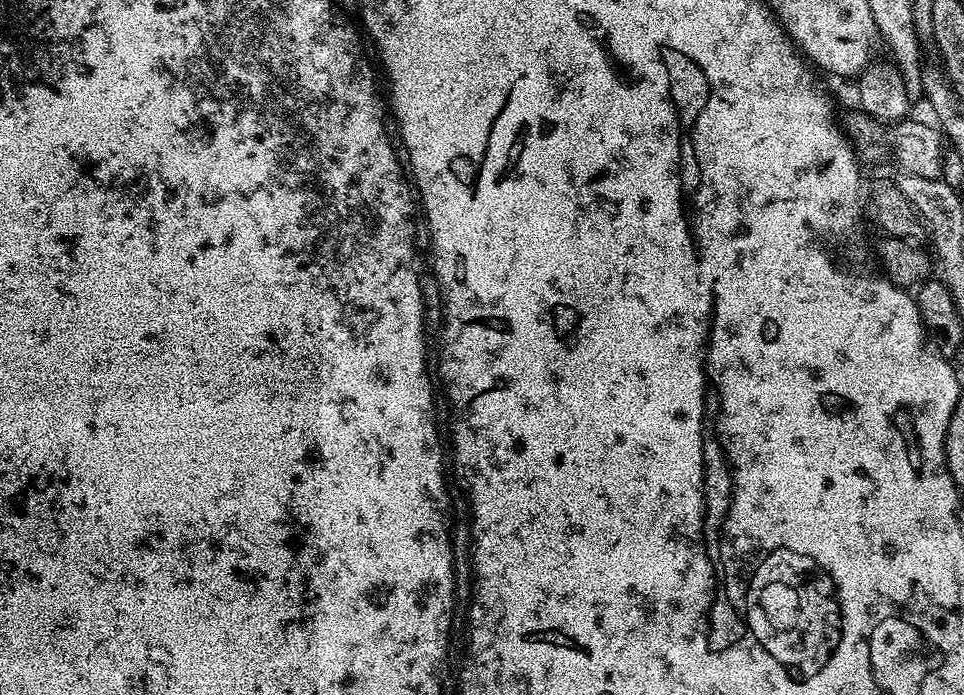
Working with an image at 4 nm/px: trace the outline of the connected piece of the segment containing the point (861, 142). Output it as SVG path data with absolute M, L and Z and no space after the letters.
M853 110L845 120L842 120L846 135L853 148L861 157L864 156L888 156L893 152L902 163L905 164L907 171L913 176L930 178L931 180L941 179L944 173L944 146L946 140L942 132L935 123L923 124L920 120L905 118L892 123L885 123L876 120L867 113Z

